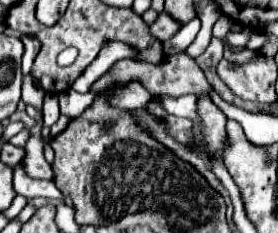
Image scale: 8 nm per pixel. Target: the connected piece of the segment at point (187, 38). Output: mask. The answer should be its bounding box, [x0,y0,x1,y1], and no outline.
[164,17,200,55]

